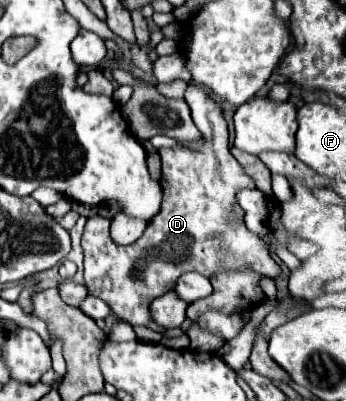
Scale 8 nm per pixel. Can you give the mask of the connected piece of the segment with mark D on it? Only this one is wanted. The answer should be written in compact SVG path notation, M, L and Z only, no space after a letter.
M196 84L188 86L184 100L192 110L204 142L200 146L182 144L178 148L158 150L162 158L162 208L150 220L142 238L128 246L116 244L110 238L110 220L102 216L88 218L82 234L84 284L88 294L102 298L120 320L158 332L162 328L152 322L148 306L154 298L172 290L186 272L198 272L206 278L222 270L254 270L272 278L280 274L264 242L248 230L244 220L234 216L238 190L256 186L228 150L228 126L222 110Z

